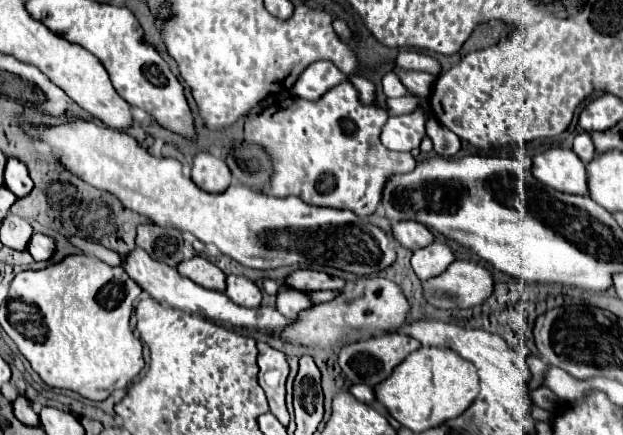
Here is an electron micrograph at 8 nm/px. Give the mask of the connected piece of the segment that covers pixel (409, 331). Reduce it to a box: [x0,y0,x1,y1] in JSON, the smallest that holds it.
[399,321,533,419]

